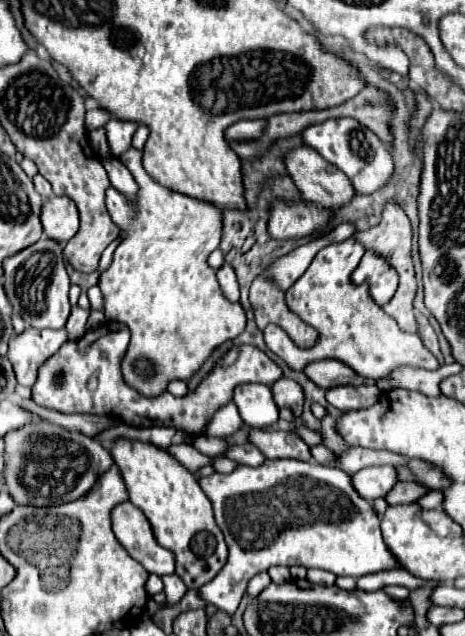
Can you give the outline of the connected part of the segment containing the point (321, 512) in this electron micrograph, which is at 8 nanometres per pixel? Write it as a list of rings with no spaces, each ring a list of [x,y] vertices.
[[[265,459],[259,467],[237,465],[235,471],[227,475],[213,473],[209,477],[201,477],[199,485],[213,503],[217,525],[225,533],[229,547],[227,565],[213,581],[199,589],[199,597],[219,611],[233,615],[241,597],[245,595],[249,579],[273,565],[301,565],[307,569],[315,567],[349,577],[363,577],[401,567],[381,537],[379,517],[373,511],[373,505],[357,495],[351,485],[351,475],[341,469],[317,463],[301,463],[297,459]]]

